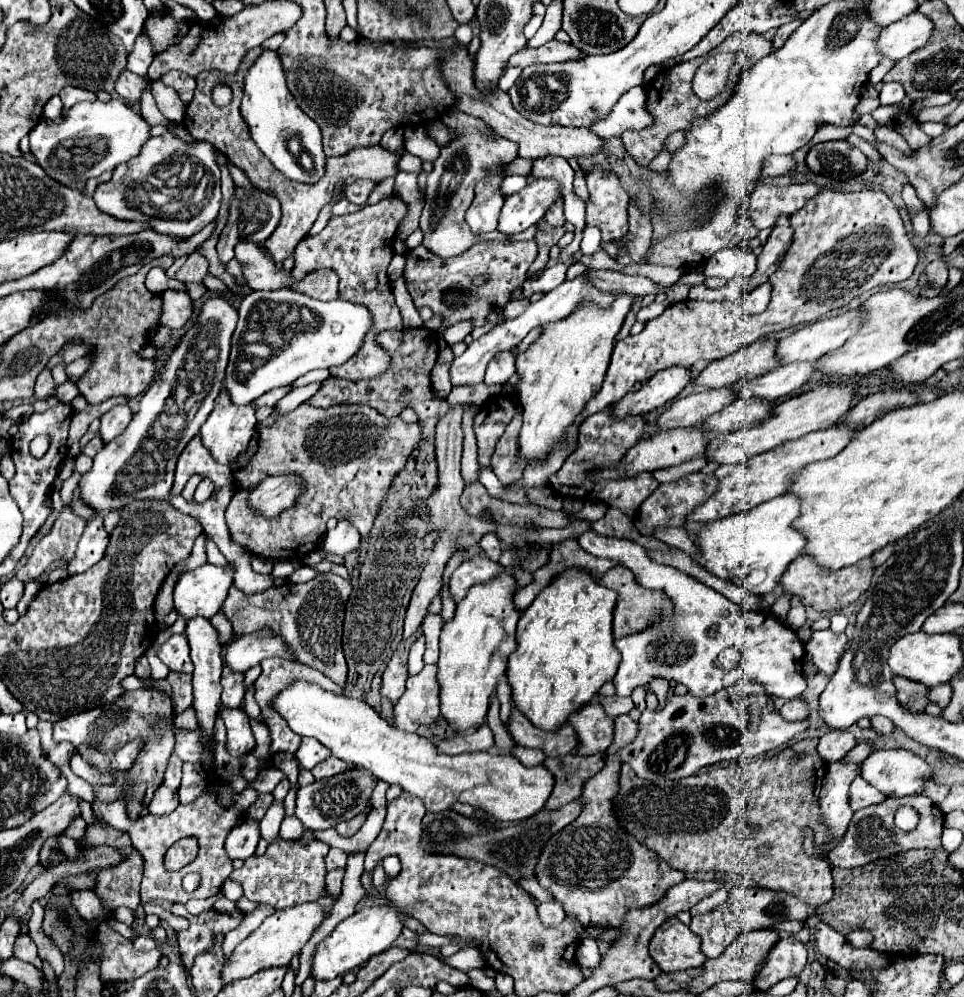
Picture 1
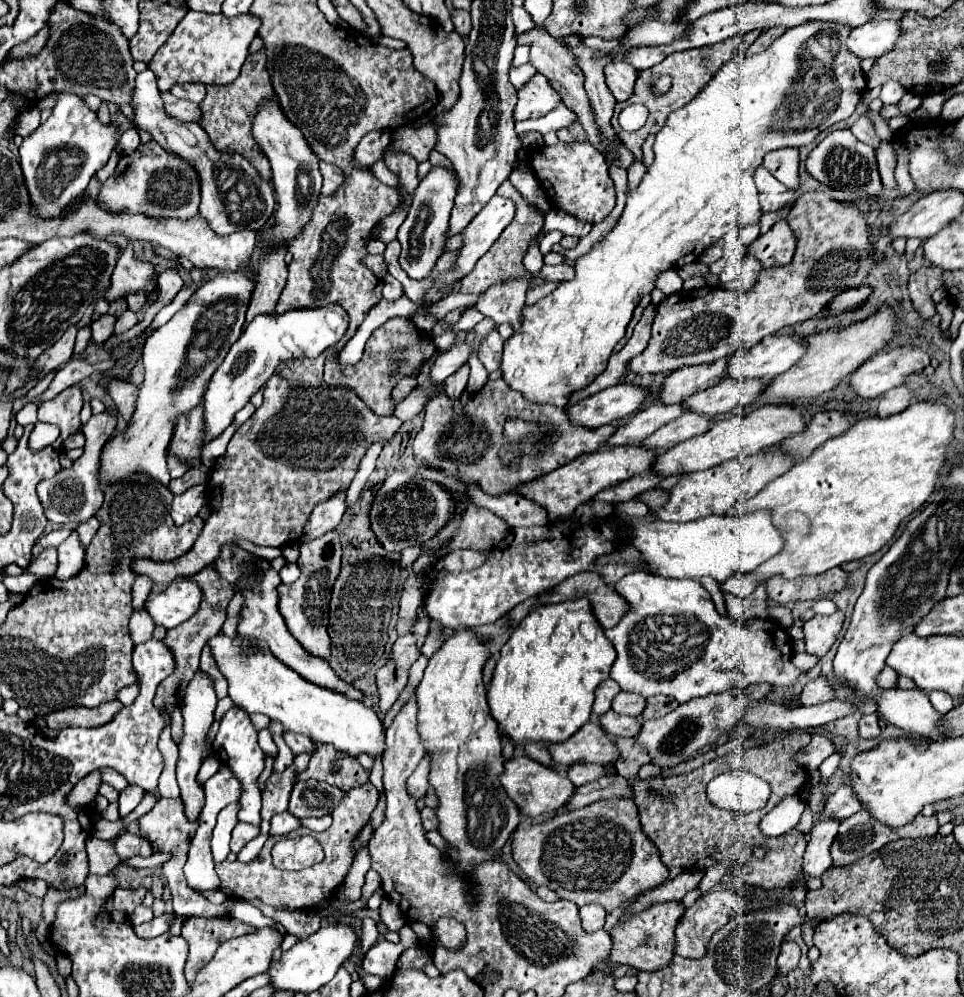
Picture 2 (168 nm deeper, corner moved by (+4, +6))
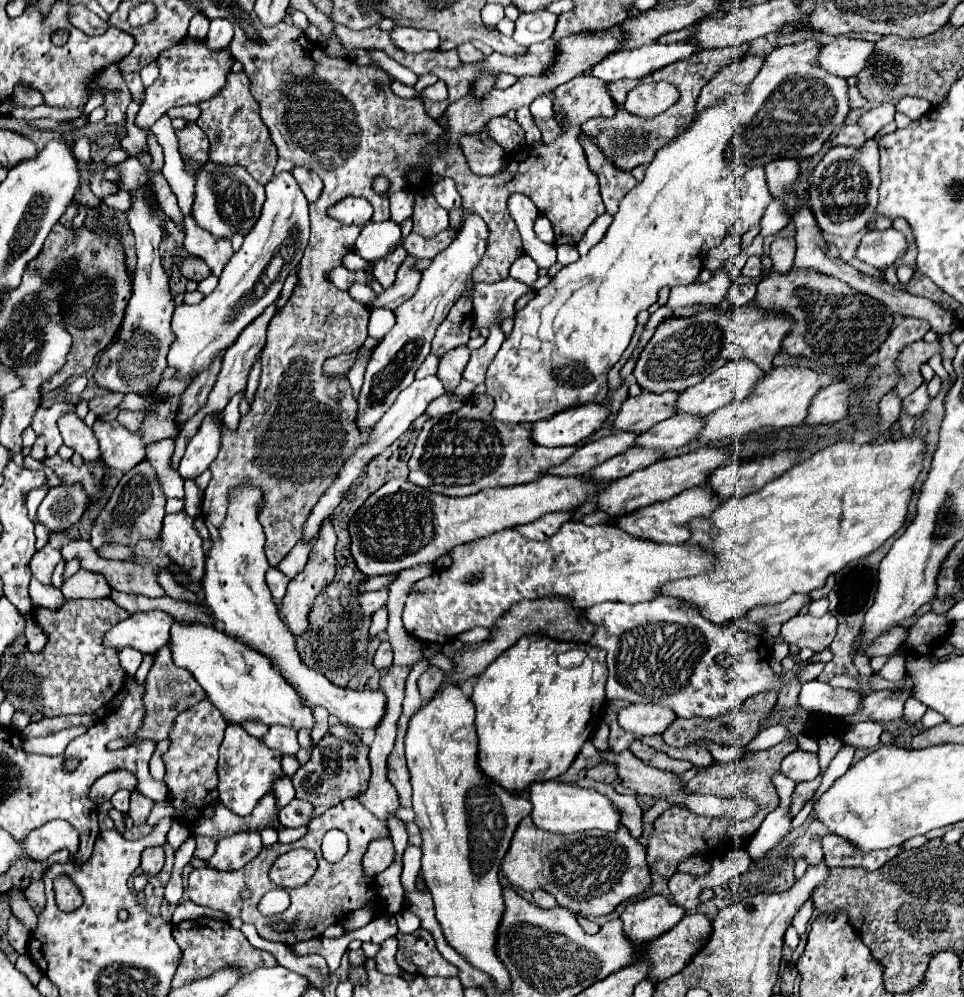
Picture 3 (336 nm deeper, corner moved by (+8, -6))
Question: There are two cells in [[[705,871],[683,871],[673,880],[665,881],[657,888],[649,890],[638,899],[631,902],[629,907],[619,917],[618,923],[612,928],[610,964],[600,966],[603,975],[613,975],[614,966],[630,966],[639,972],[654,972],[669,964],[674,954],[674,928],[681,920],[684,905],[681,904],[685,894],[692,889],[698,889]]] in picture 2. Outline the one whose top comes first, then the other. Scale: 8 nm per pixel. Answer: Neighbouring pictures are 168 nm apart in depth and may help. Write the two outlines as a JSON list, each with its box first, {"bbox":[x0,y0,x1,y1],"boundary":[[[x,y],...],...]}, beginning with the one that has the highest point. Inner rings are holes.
[{"bbox":[625,871,705,914],"boundary":[[[683,871],[673,877],[673,880],[665,881],[657,888],[639,895],[625,912],[632,914],[641,912],[642,909],[648,908],[655,902],[681,902],[689,890],[698,889],[704,876],[705,871]]]},{"bbox":[599,902,684,975],"boundary":[[[655,902],[648,908],[635,914],[622,912],[618,923],[612,928],[610,951],[610,964],[600,966],[599,972],[603,975],[613,975],[614,966],[630,966],[639,972],[654,972],[669,964],[674,954],[675,934],[674,928],[681,920],[684,905],[681,902]]]}]

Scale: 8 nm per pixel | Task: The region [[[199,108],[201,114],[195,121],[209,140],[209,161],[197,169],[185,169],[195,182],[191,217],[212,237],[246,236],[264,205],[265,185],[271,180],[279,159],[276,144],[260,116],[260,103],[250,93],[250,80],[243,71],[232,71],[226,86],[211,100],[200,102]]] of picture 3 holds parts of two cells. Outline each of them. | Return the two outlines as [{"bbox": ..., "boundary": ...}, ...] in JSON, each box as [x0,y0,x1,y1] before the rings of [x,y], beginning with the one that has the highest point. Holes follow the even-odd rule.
[{"bbox":[195,71,278,186],"boundary":[[[232,71],[226,86],[211,100],[200,102],[199,108],[201,114],[195,121],[209,140],[209,161],[243,166],[258,184],[265,186],[274,174],[278,150],[260,116],[260,103],[250,93],[248,75],[243,71]]]},{"bbox":[185,161,265,239],"boundary":[[[208,161],[197,169],[186,167],[185,173],[195,182],[191,217],[198,227],[219,239],[231,239],[235,234],[246,236],[250,232],[264,205],[265,186],[258,184],[246,168]]]}]

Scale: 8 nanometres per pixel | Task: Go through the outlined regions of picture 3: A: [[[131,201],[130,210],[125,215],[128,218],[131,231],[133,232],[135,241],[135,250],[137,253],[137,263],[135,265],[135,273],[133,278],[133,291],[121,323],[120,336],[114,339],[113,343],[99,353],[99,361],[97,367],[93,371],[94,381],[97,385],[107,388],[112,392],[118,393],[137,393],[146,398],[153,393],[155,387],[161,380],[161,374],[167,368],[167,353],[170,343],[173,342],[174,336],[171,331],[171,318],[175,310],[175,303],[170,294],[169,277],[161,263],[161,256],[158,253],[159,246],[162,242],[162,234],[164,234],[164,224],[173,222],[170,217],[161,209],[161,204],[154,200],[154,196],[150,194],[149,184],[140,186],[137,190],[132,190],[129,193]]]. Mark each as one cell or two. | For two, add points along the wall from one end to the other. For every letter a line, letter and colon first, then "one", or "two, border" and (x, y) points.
A: one

